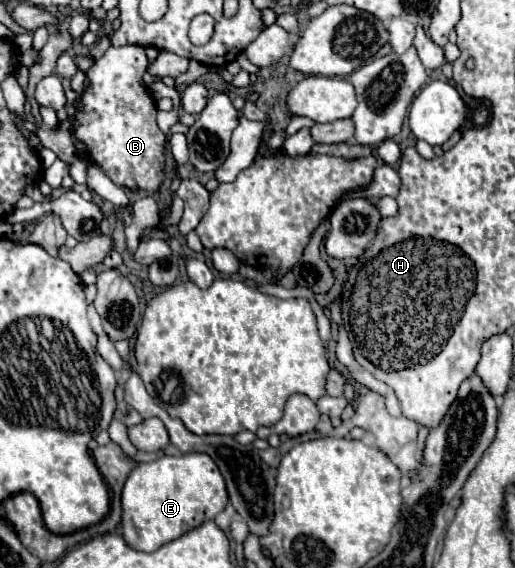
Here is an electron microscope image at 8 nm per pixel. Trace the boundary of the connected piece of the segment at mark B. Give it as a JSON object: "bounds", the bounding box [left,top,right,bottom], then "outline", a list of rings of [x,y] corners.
{"bounds":[58,45,166,193],"outline":[[[124,45],[124,47],[110,47],[94,65],[86,71],[88,87],[84,93],[72,101],[70,105],[76,109],[74,115],[68,115],[66,107],[58,109],[58,121],[70,121],[74,125],[74,137],[78,143],[86,147],[88,159],[96,163],[118,187],[126,187],[130,191],[146,191],[146,193],[158,193],[160,185],[164,183],[164,147],[166,147],[166,135],[160,131],[156,123],[156,103],[152,95],[148,93],[148,87],[142,83],[142,75],[148,69],[148,57],[144,47],[138,45]]]}

